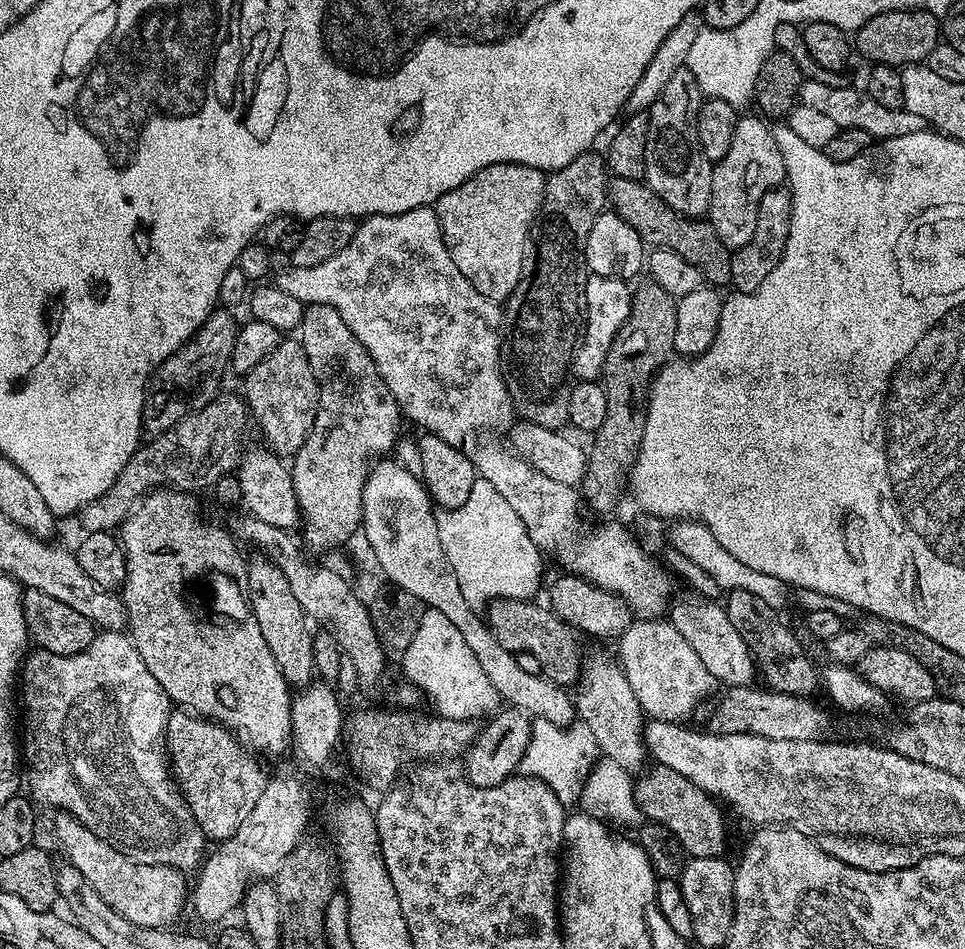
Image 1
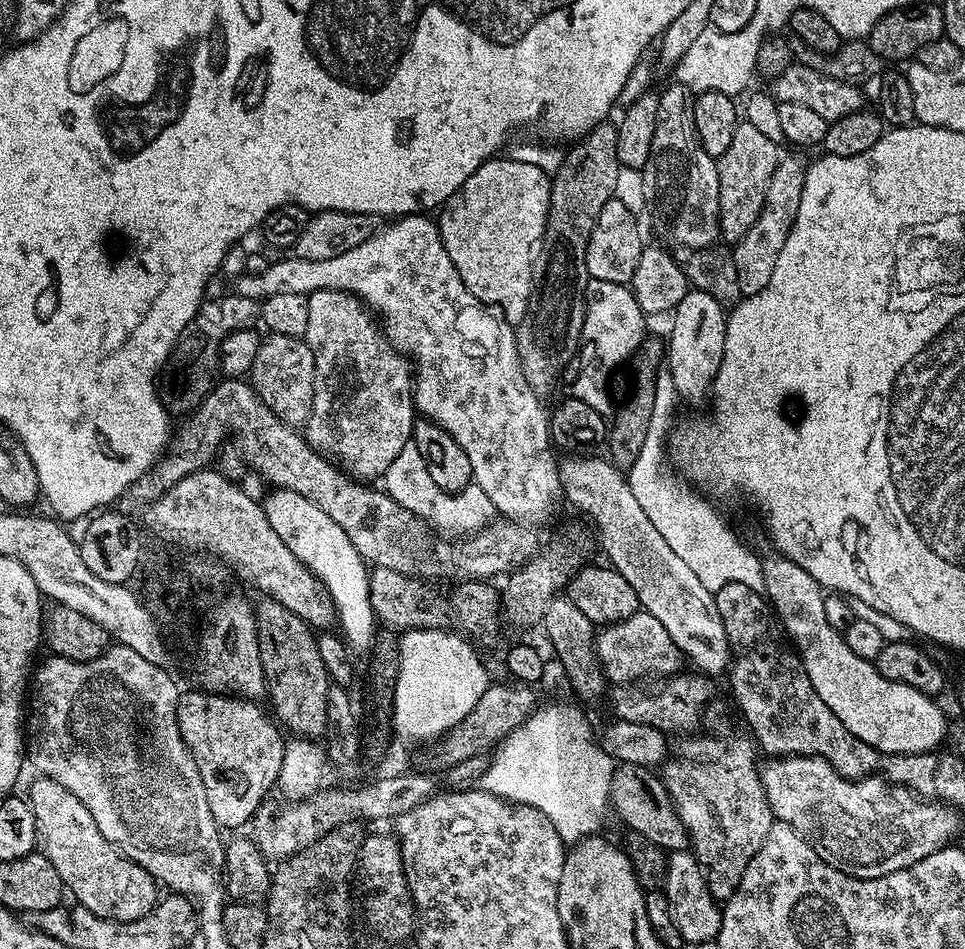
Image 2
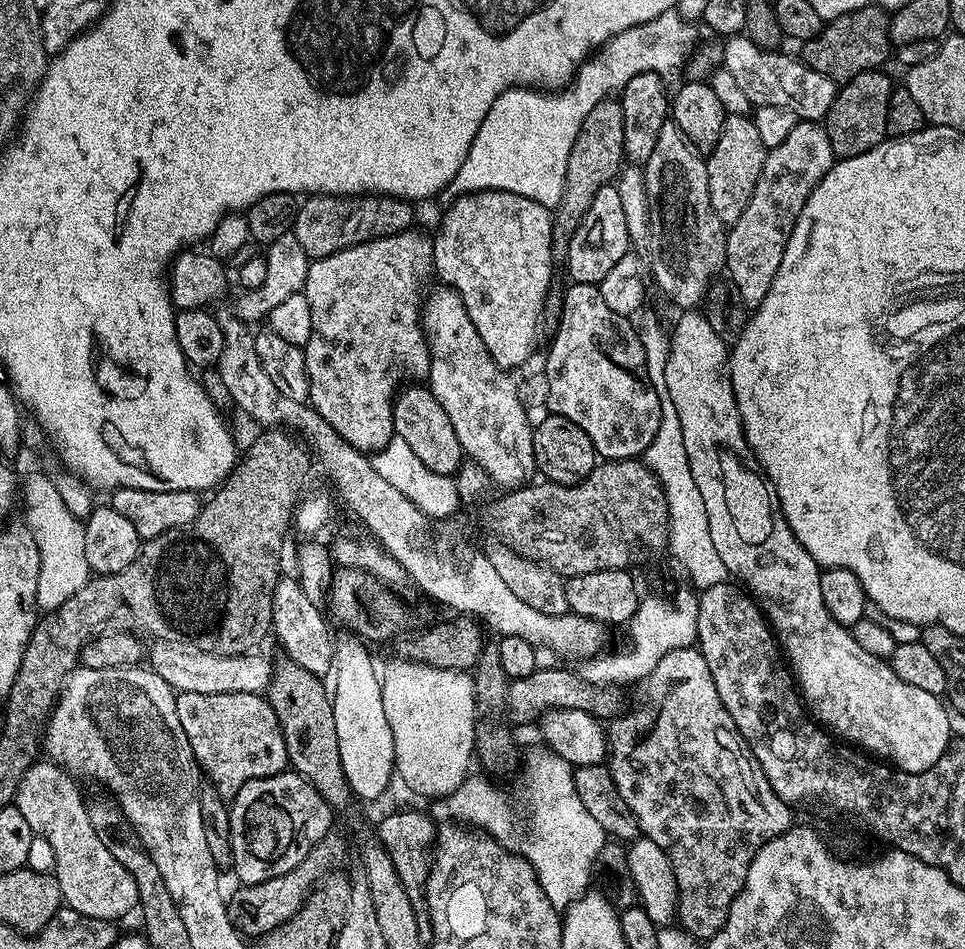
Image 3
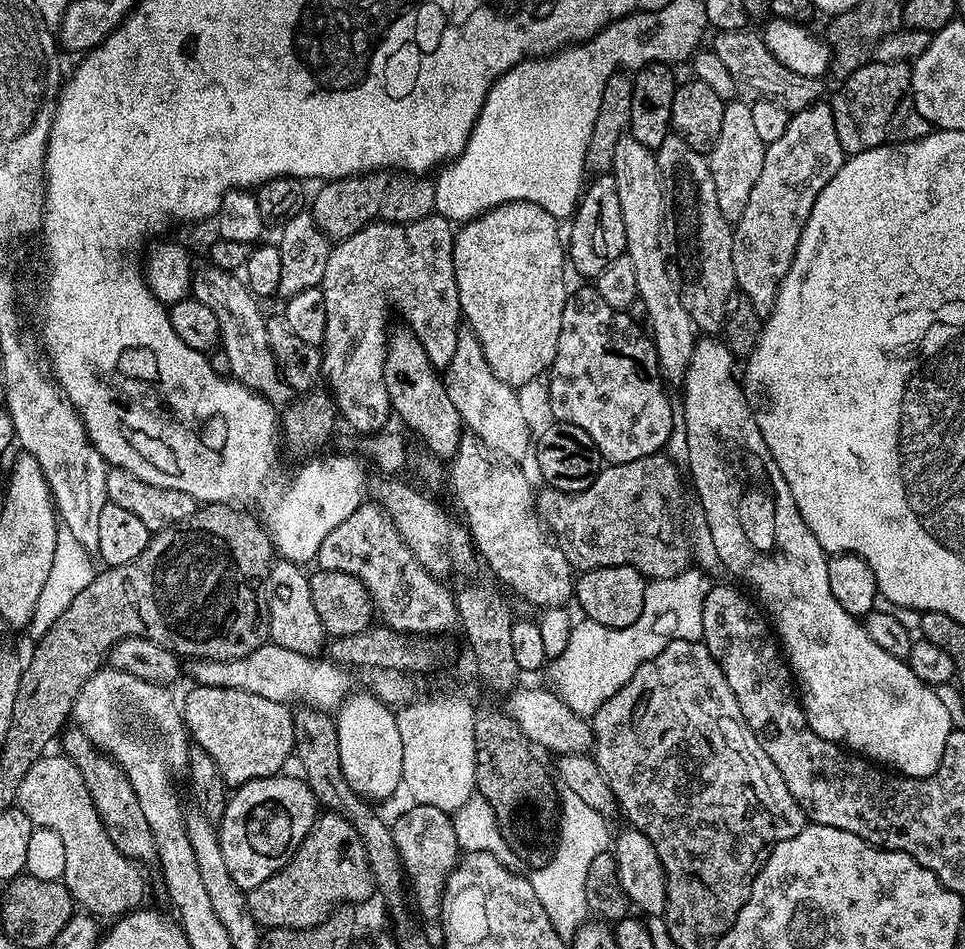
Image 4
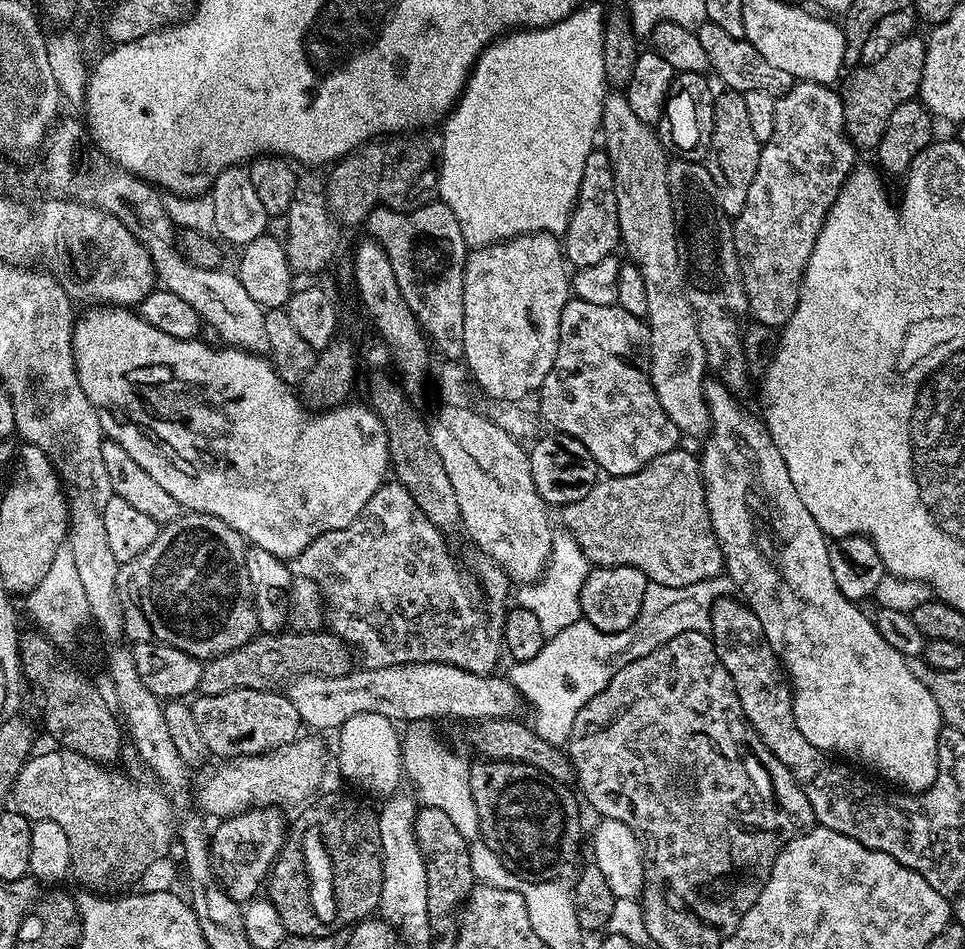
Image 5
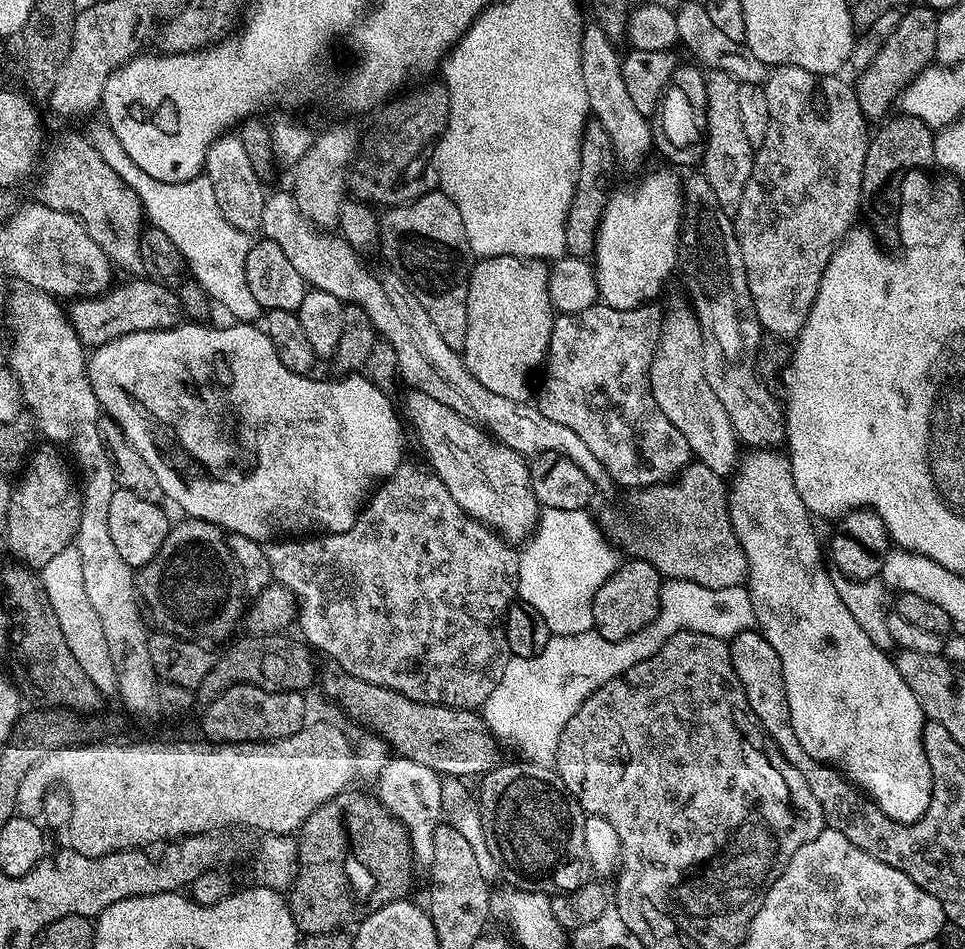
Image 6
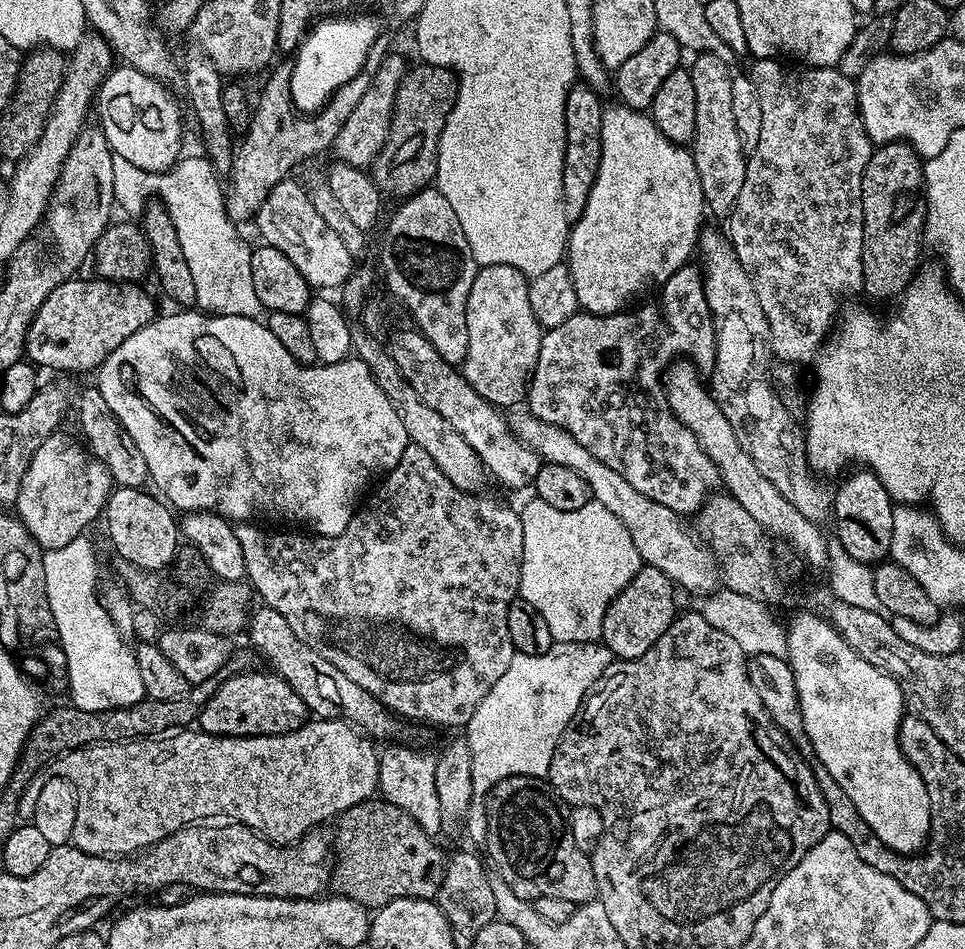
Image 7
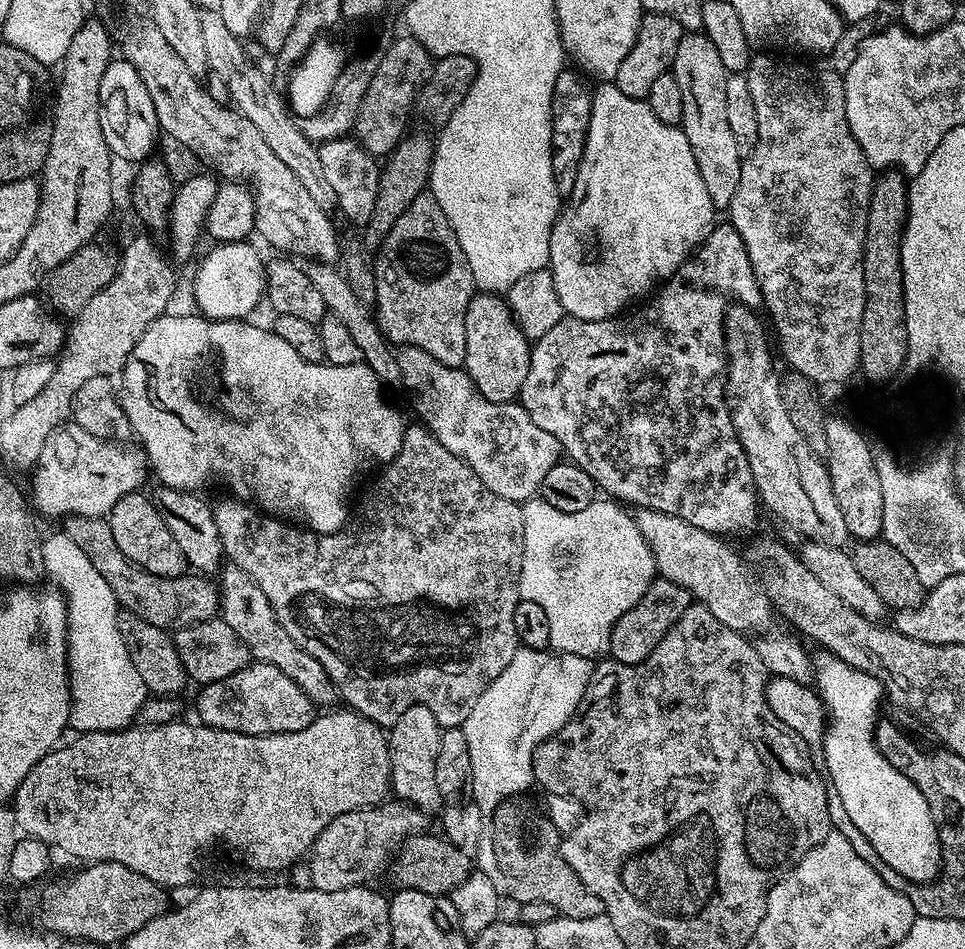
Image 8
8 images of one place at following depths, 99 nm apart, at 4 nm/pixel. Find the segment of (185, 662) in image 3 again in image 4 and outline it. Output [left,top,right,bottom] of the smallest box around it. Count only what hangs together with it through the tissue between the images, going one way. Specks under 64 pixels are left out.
[192,643,353,713]

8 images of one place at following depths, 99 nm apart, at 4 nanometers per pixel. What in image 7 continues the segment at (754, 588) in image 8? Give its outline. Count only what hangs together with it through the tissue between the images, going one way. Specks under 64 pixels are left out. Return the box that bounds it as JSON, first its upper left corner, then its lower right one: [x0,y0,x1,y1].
[507,410,721,594]

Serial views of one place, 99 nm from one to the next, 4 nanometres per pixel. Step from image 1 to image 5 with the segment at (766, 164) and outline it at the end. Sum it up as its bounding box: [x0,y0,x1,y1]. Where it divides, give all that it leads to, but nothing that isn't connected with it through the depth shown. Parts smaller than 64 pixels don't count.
[706,90,762,218]

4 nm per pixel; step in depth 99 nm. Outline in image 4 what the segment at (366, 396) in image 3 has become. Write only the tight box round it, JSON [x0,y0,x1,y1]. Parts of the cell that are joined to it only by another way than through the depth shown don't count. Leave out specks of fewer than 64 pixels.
[319,214,462,434]

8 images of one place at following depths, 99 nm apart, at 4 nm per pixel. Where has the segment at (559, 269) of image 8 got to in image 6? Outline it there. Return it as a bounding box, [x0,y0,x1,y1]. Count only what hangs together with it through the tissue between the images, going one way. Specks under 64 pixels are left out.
[594,167,684,310]

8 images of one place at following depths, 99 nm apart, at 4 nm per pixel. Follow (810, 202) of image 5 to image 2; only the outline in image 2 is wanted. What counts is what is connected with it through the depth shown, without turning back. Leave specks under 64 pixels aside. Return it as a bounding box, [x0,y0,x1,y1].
[731,155,805,297]

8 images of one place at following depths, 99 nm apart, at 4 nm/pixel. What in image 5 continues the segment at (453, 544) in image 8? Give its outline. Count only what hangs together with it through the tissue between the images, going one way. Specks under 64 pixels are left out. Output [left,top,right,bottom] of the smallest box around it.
[290,482,510,676]

